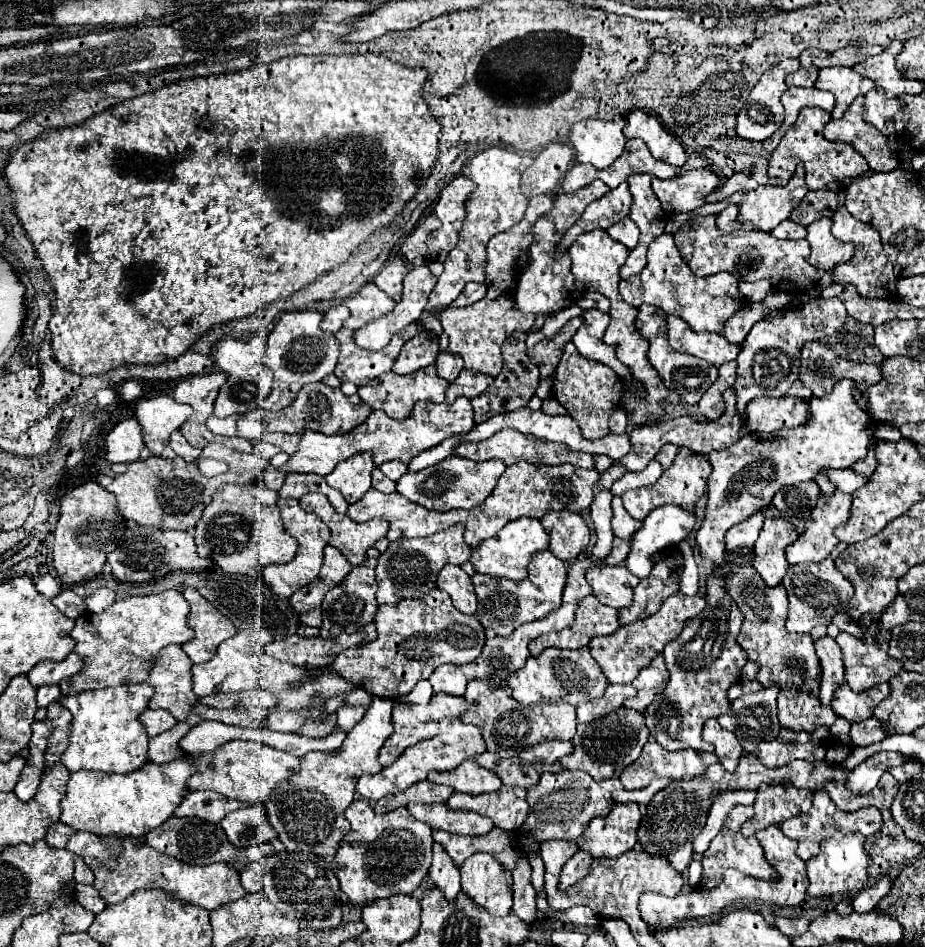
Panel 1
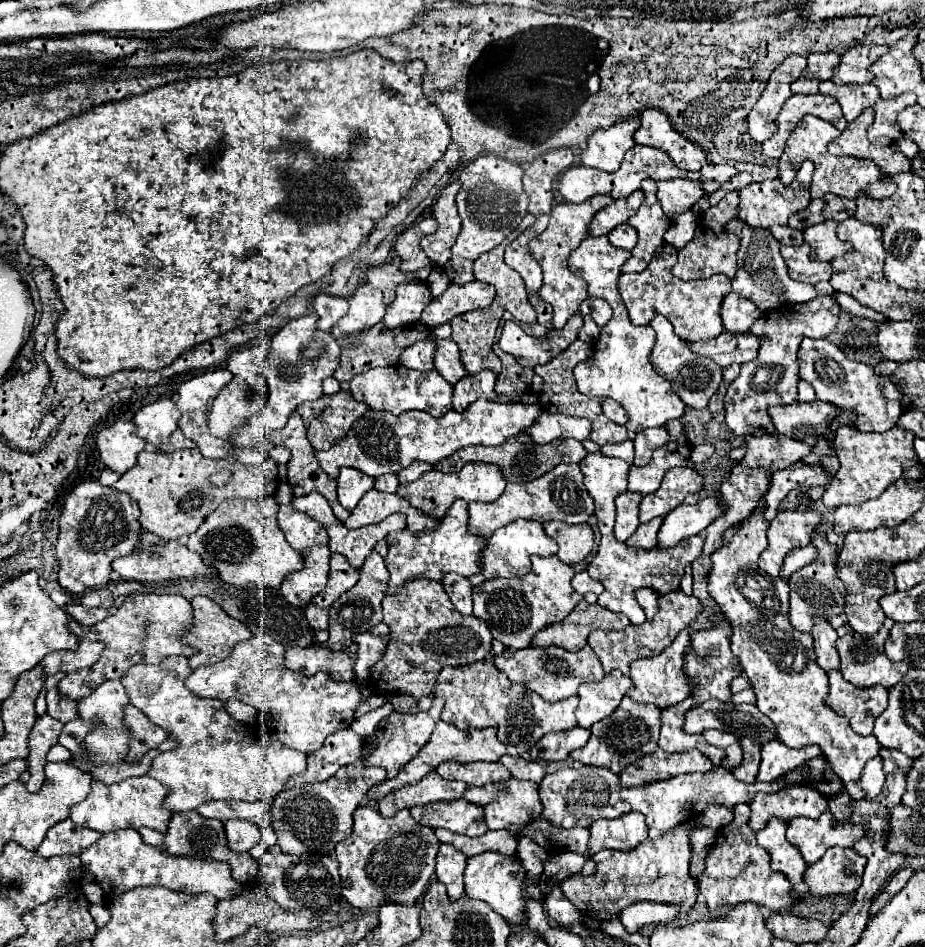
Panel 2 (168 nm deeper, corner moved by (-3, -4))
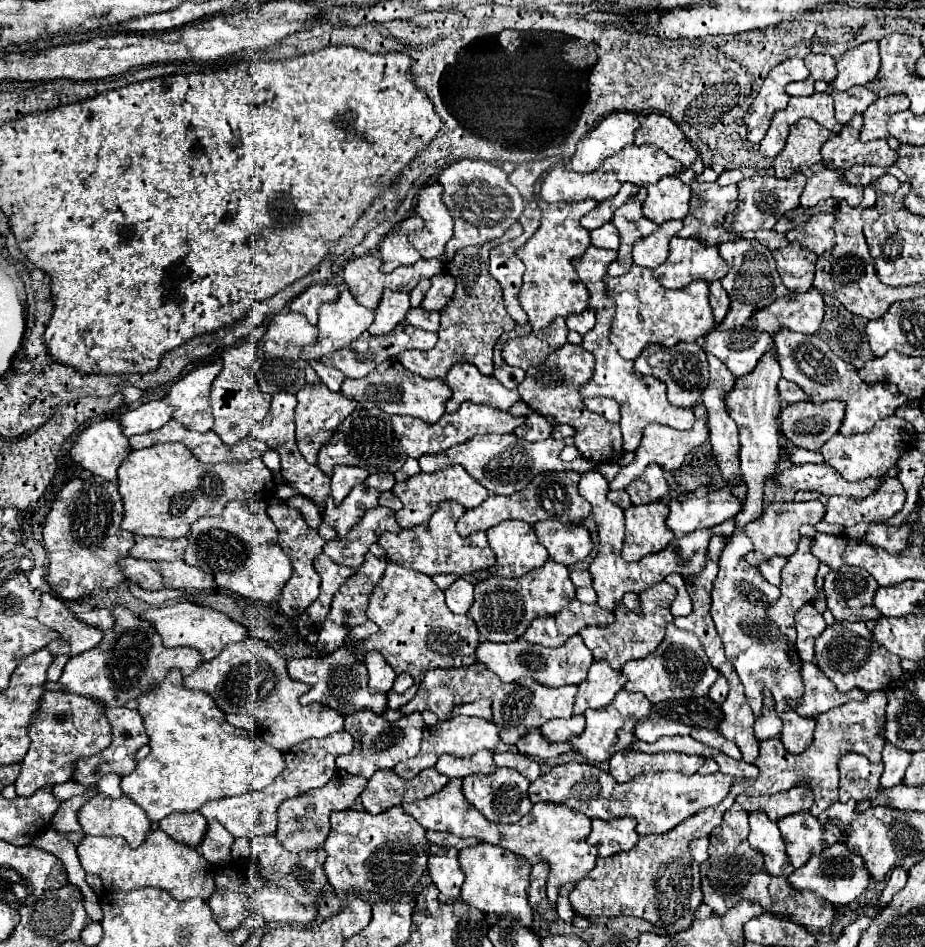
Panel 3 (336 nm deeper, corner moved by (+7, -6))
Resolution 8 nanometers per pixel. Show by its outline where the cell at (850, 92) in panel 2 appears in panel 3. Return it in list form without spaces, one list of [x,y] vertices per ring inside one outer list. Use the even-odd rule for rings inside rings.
[[[818,80],[816,82],[816,92],[826,92],[834,98],[834,106],[836,106],[836,120],[840,124],[846,124],[850,122],[850,118],[854,114],[862,114],[874,100],[874,92],[868,90],[866,86],[854,86],[846,92],[840,92],[840,90],[834,90],[828,82],[822,82]]]

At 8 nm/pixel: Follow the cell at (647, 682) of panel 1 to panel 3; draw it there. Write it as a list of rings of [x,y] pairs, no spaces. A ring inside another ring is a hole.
[[[674,624],[666,626],[666,650],[662,656],[650,654],[648,658],[642,658],[642,660],[630,660],[622,668],[622,674],[628,678],[624,688],[630,692],[646,694],[646,698],[652,704],[664,702],[664,700],[708,696],[710,686],[718,678],[718,672],[710,664],[710,660],[706,658],[706,652],[702,650],[698,636],[684,632],[684,630],[678,630]]]

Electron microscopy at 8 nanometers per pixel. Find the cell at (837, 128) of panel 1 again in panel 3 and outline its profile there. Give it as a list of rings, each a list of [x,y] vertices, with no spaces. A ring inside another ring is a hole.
[[[856,114],[840,134],[830,138],[822,146],[822,164],[830,170],[846,170],[854,164],[874,164],[886,168],[900,182],[907,182],[908,177],[900,168],[894,168],[894,150],[886,140],[874,140],[864,144],[860,142],[862,116]]]

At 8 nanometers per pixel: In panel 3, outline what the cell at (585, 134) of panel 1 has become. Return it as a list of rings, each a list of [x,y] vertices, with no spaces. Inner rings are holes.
[[[614,112],[606,116],[590,134],[578,142],[568,168],[582,174],[598,170],[608,156],[620,152],[624,146],[634,144],[634,132],[638,126],[638,114]]]

